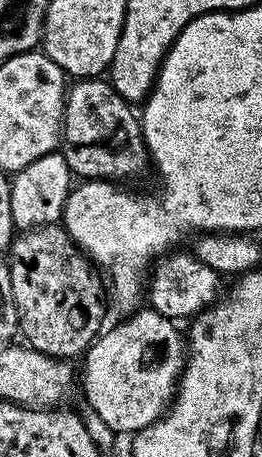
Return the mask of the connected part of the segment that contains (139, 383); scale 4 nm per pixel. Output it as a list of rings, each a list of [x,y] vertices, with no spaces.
[[[143,309],[143,311],[138,311],[138,312],[137,311],[138,310],[135,310],[133,313],[130,313],[130,314],[135,313],[135,315],[130,315],[127,317],[127,319],[120,320],[119,323],[115,325],[115,327],[107,326],[105,328],[105,330],[103,330],[101,332],[101,334],[99,334],[98,338],[95,339],[94,342],[91,343],[90,346],[86,348],[86,350],[84,352],[84,358],[81,360],[81,362],[83,361],[83,363],[82,363],[82,391],[84,394],[86,394],[86,399],[88,401],[86,403],[88,404],[88,407],[90,409],[94,410],[96,413],[98,413],[100,415],[101,420],[103,420],[106,425],[110,426],[111,429],[115,433],[122,433],[122,431],[130,431],[129,433],[137,433],[139,431],[142,431],[148,425],[152,425],[153,423],[155,423],[157,421],[157,419],[159,419],[159,417],[162,416],[162,414],[164,414],[164,412],[167,410],[168,404],[171,402],[171,400],[173,400],[174,392],[177,391],[177,389],[178,389],[178,380],[180,378],[180,372],[181,372],[182,368],[185,367],[185,365],[186,365],[187,350],[184,346],[184,335],[183,335],[183,332],[181,335],[181,333],[178,332],[176,328],[174,328],[174,327],[177,327],[175,320],[169,319],[168,317],[164,317],[160,313],[156,313],[155,311],[151,311],[149,309]]]

